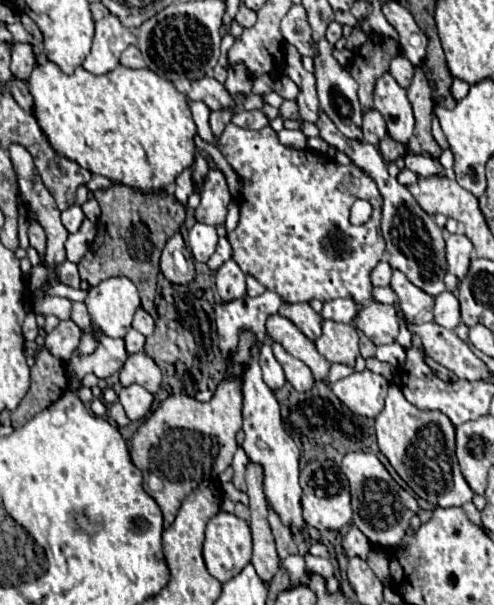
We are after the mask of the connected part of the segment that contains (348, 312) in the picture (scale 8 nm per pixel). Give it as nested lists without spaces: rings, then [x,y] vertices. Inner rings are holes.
[[[334,299],[334,301],[324,303],[322,317],[340,321],[340,323],[354,323],[354,319],[360,311],[362,311],[362,305],[352,299]]]

